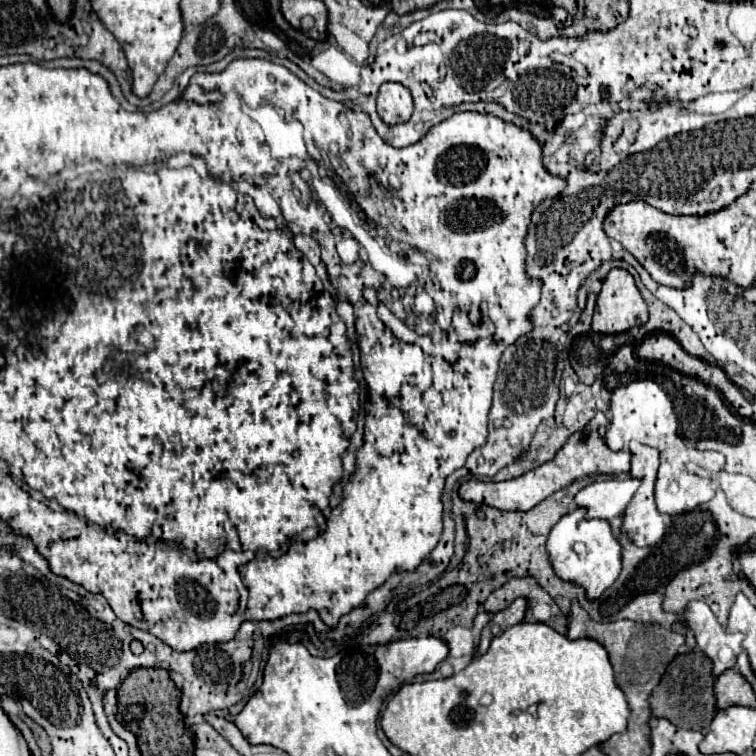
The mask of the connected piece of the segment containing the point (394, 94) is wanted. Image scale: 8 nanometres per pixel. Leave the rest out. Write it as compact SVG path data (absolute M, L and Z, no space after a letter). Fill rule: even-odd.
M388 82L380 86L378 92L378 116L382 118L384 124L396 126L396 124L406 124L414 112L412 96L410 90L404 88L402 84Z

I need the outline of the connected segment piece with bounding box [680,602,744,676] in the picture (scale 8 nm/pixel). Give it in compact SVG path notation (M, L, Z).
M704 602L688 604L688 608L680 614L680 620L692 628L698 648L712 660L714 676L734 668L736 656L742 652L742 634L728 634Z

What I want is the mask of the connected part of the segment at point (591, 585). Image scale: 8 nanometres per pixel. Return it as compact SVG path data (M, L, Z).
M576 508L574 512L560 518L560 522L548 534L546 550L550 554L550 564L558 578L582 586L588 600L596 600L606 588L618 578L620 564L620 544L610 532L606 520L586 520L586 510Z

